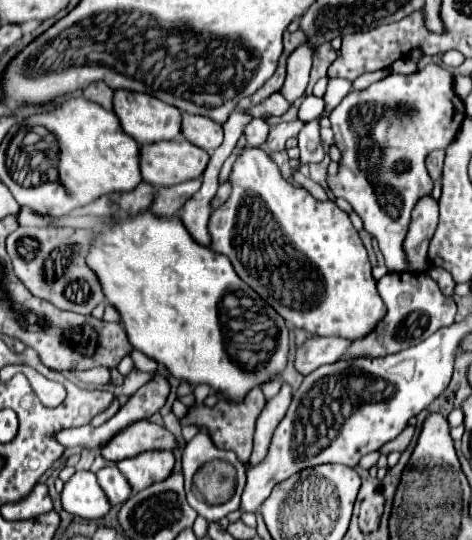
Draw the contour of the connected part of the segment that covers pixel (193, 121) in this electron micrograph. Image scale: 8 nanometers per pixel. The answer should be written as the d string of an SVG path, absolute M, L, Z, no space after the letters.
M183 112L183 138L207 152L213 152L223 142L223 128L219 122L211 122L211 118Z

